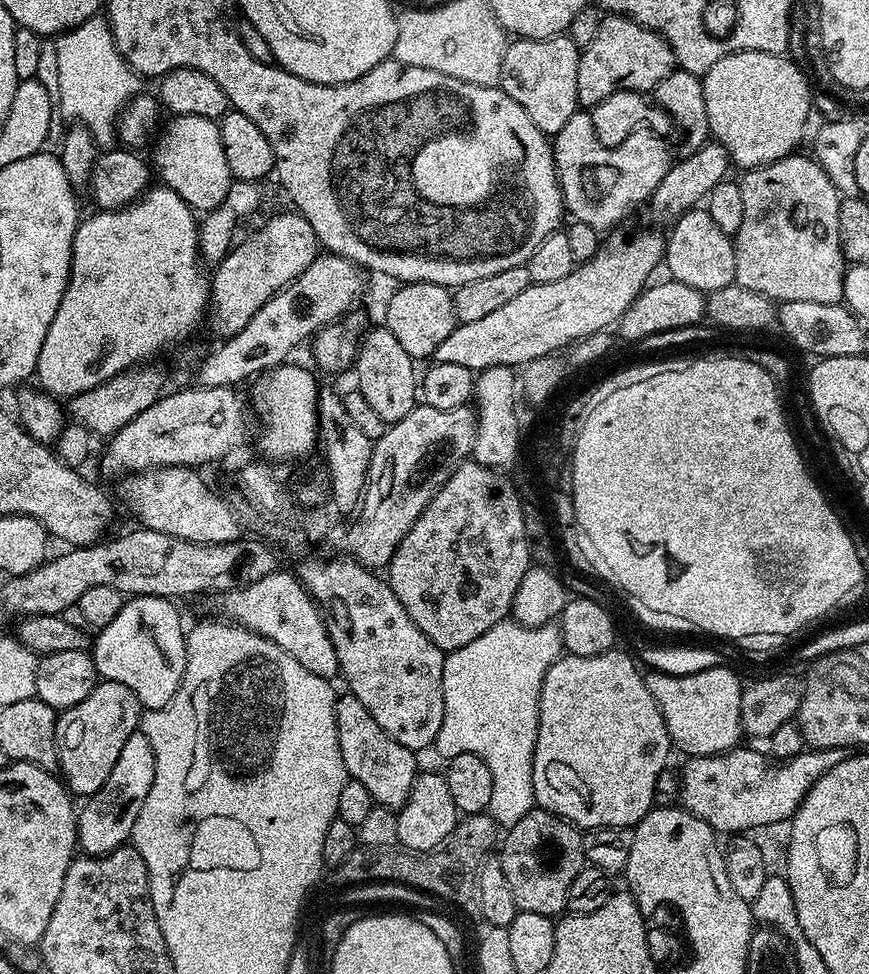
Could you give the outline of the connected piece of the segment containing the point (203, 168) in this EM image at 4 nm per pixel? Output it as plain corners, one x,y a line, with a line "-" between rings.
180,115
171,117
169,121
166,128
161,129
154,150
161,183
178,193
195,211
208,213
225,200
234,181
222,147
219,123
201,115

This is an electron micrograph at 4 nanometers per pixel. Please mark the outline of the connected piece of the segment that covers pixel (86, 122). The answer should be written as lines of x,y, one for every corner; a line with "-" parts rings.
94,15
76,28
67,29
63,34
55,37
54,43
58,58
59,112
63,114
65,121
78,123
86,130
90,130
97,145
111,145
117,139
117,121
120,119
121,112
142,92
140,73
135,72
122,58
112,37
108,21
103,15

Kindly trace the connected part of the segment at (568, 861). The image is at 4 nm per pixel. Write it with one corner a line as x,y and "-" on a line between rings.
528,812
522,822
507,829
505,836
508,837
505,840
503,837
499,845
498,858
519,911
559,917
568,907
568,895
574,878
578,878
580,869
585,867
581,833
574,830
573,825
557,820
553,812

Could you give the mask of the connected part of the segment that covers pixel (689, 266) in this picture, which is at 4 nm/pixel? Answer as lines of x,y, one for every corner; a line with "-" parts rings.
697,206
691,212
677,216
671,225
672,233
667,233
664,245
663,267
668,267
667,275
671,279
682,282
686,286
694,286
694,290
705,294
714,290
722,290
730,286
736,279
734,270
733,237
722,234
722,230
714,223
714,218
703,207

